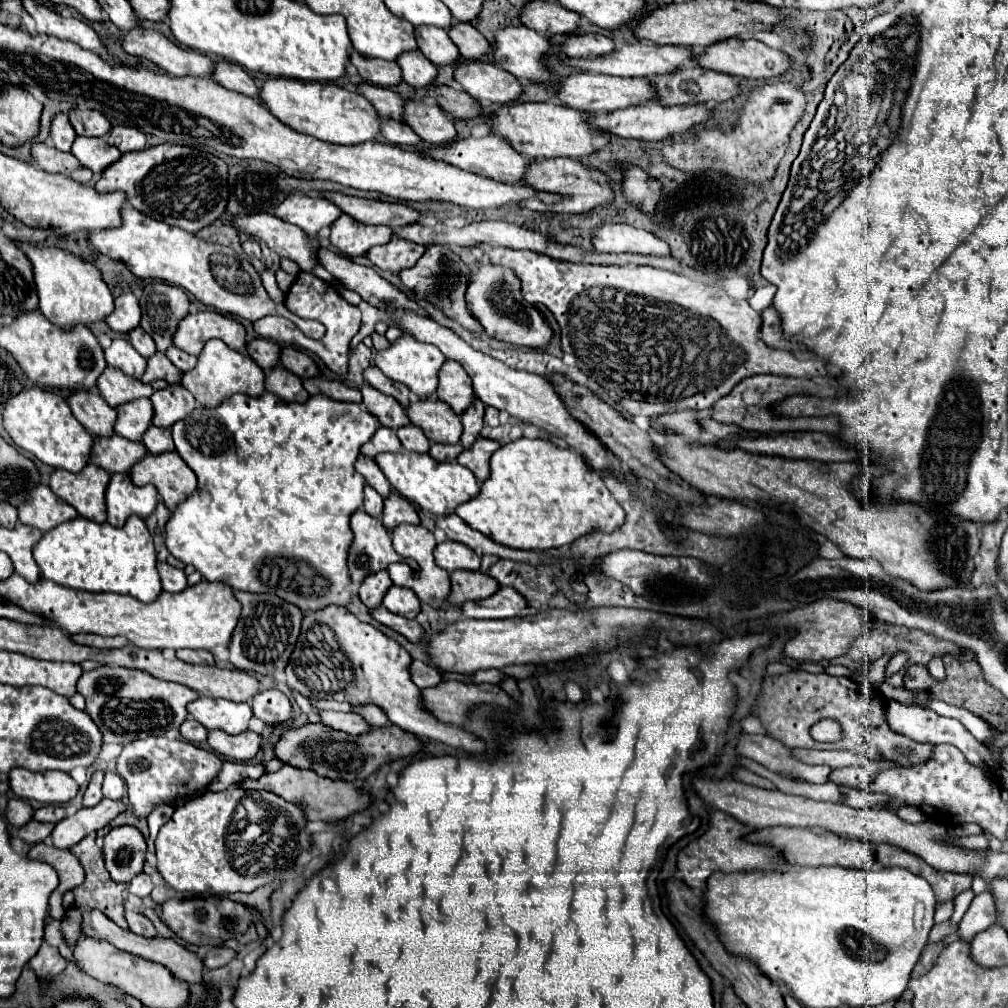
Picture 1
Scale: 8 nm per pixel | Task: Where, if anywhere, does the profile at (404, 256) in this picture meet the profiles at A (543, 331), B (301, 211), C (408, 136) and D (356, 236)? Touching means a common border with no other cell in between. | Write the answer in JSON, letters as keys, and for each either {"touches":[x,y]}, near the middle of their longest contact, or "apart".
{"A":"apart","B":"apart","C":"apart","D":{"touches":[379,245]}}

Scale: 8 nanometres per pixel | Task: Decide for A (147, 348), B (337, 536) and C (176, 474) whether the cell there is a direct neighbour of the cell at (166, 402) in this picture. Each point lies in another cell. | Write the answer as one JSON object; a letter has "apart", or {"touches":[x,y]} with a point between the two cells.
{"A":"apart","B":{"touches":[183,417]},"C":"apart"}

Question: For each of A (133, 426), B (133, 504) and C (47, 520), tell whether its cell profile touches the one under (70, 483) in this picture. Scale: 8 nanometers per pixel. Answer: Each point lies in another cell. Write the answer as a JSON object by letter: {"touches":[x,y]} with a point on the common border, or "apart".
{"A":"apart","B":{"touches":[104,497]},"C":{"touches":[61,499]}}

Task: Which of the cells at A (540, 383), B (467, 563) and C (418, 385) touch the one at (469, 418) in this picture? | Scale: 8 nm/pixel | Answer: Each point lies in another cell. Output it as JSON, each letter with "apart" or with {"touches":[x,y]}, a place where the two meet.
{"A":{"touches":[480,399]},"B":"apart","C":"apart"}

